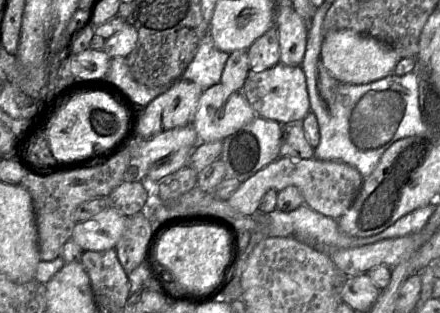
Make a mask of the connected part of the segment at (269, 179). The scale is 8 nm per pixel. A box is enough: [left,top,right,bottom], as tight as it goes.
[227,157,364,219]

